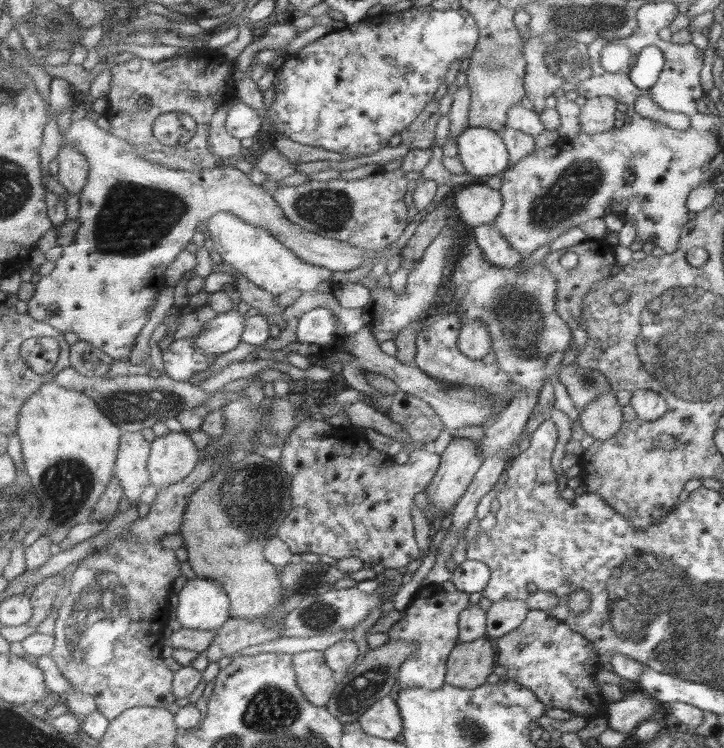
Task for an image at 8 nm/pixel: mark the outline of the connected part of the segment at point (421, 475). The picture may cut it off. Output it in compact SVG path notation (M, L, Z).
M309 416L307 419L301 421L299 427L291 434L290 441L282 446L282 460L280 464L292 476L293 506L292 513L288 515L288 519L284 521L284 525L280 527L278 535L286 541L295 554L314 553L316 555L327 555L337 560L356 557L358 559L364 559L366 563L372 565L381 564L386 568L396 569L404 568L404 566L408 566L411 562L422 558L422 548L420 548L420 544L416 540L416 526L414 526L414 518L412 518L414 498L418 494L420 495L420 493L430 489L432 481L436 479L436 475L438 475L438 471L443 464L443 455L434 453L432 449L420 449L410 455L407 463L398 464L393 455L377 449L366 436L363 429L356 428L355 426L348 428L335 426L327 422L326 419L322 419L322 417L316 418Z

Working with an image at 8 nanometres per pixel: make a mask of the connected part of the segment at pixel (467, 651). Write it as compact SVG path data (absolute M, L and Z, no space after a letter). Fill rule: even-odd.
M482 638L462 643L449 658L447 682L460 688L483 687L496 668L496 648L490 640Z

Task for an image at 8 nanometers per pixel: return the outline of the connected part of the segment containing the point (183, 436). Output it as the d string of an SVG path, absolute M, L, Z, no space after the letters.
M183 431L156 438L153 441L149 469L151 480L159 490L188 479L199 466L201 450L196 442Z

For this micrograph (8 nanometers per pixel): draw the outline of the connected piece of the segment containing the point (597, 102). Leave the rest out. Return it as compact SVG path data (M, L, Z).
M606 95L588 98L581 107L579 123L582 133L599 135L614 127L617 100Z

